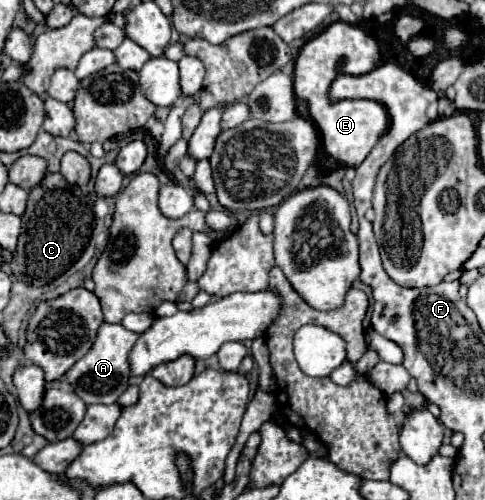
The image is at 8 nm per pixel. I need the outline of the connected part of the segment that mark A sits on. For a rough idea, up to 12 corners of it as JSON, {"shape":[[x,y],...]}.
{"shape":[[102,324],[66,372],[86,404],[112,404],[130,386],[140,334]]}

